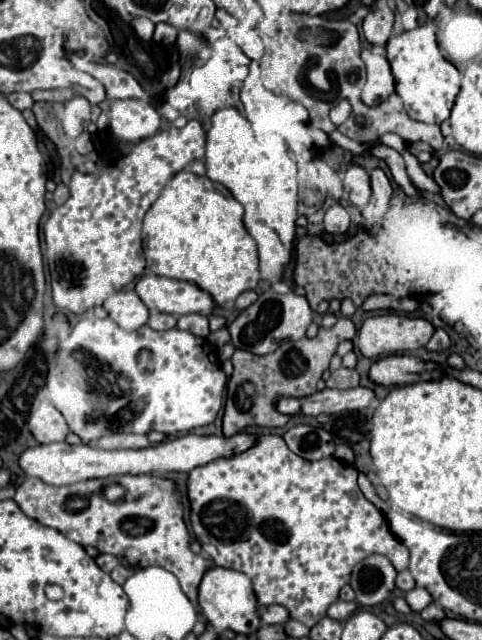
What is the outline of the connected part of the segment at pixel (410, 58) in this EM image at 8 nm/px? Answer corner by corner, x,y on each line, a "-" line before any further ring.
417,27
413,31
393,35
385,49
387,49
387,59
391,63
391,69
393,69
393,79
395,77
395,93
401,97
401,105
405,107
409,117
425,125
442,123
440,128
443,136
448,136
448,133
453,135
449,119
451,119
451,109
455,105
455,97
459,93
461,73
453,63
449,63
441,55
433,29

